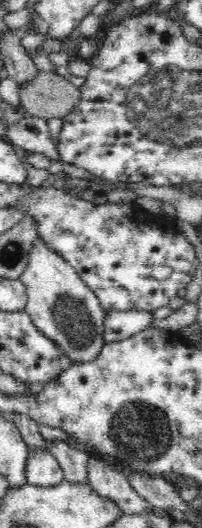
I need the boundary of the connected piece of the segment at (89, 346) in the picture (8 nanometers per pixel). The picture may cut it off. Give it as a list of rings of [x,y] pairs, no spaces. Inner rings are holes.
[[[38,237],[20,280],[24,282],[27,293],[27,305],[23,311],[32,319],[38,331],[56,343],[72,364],[94,362],[106,345],[107,313],[74,267]]]

